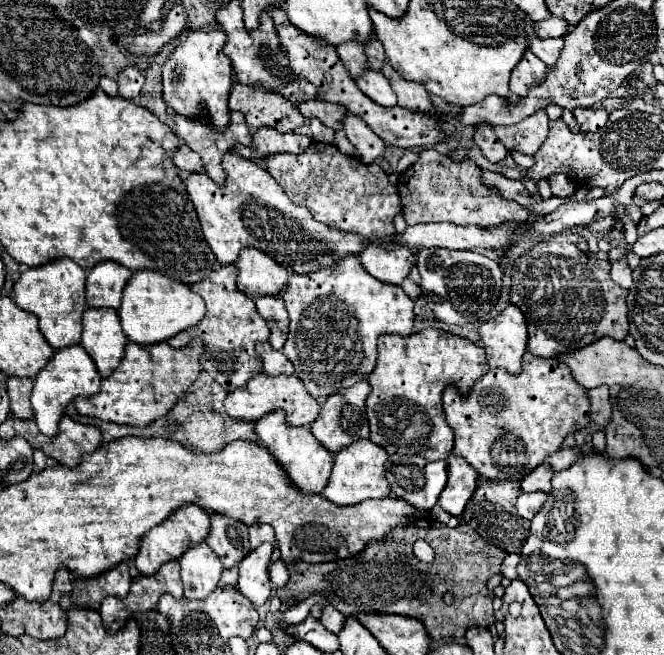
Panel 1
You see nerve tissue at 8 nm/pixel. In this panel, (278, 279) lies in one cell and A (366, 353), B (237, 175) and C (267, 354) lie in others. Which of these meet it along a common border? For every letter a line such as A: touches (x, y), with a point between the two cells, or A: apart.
A: touches (285, 283)
B: touches (264, 253)
C: apart

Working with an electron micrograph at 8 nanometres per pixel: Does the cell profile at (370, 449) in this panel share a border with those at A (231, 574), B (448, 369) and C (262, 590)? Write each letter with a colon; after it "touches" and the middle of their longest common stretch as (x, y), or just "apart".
A: apart
B: touches (379, 445)
C: apart

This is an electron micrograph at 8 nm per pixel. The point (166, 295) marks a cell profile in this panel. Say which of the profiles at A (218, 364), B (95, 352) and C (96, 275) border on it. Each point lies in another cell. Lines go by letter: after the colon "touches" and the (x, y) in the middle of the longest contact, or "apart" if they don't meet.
A: touches (200, 320)
B: touches (121, 326)
C: touches (122, 290)

